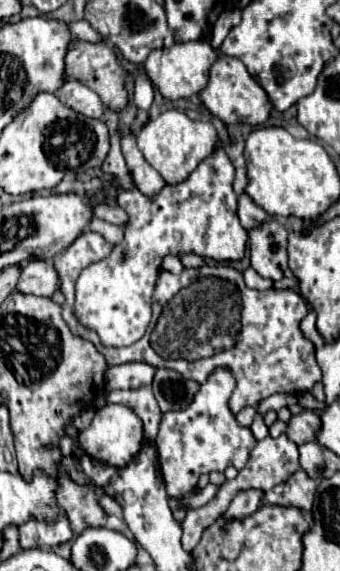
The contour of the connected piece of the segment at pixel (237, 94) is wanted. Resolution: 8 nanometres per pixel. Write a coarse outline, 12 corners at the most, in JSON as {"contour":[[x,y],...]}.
{"contour":[[217,58],[199,98],[225,124],[259,126],[271,100],[243,62]]}

